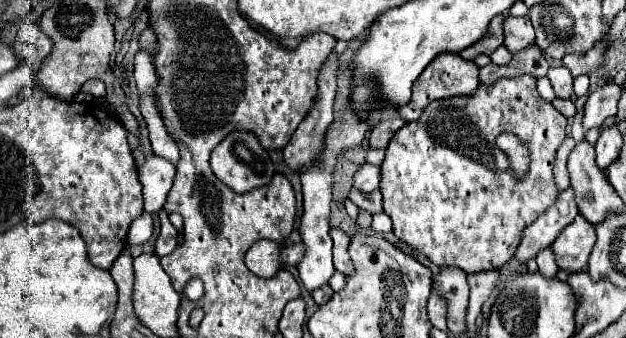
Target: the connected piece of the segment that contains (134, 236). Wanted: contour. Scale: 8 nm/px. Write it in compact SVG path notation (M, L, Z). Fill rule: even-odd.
M143 213L139 219L135 219L131 223L131 229L129 229L129 235L127 235L127 243L139 243L143 245L153 233L153 221L151 221L151 215L149 213Z

